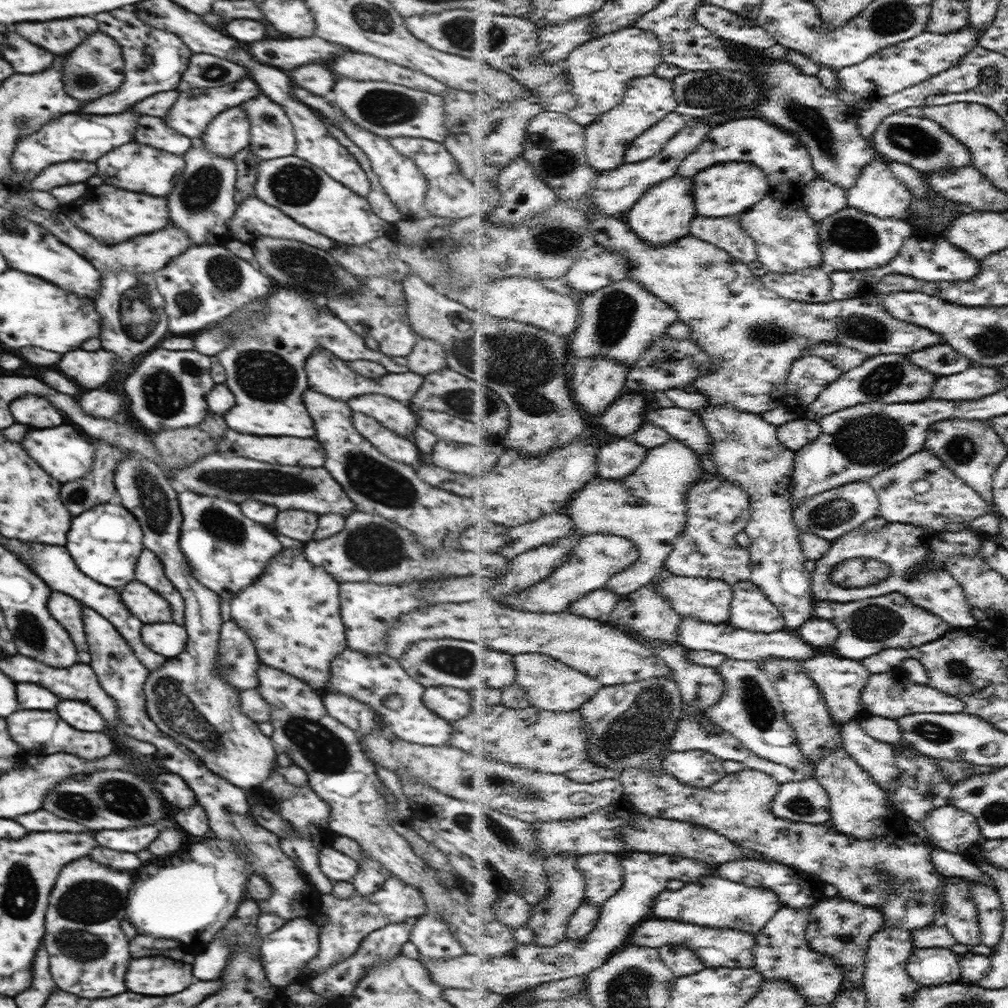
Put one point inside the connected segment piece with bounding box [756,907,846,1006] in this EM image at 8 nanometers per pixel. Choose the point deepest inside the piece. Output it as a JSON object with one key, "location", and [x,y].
{"location":[784,952]}

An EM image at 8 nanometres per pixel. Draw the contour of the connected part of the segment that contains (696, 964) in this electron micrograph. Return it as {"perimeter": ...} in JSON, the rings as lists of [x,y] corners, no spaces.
{"perimeter":[[[669,944],[660,950],[662,958],[679,978],[702,973],[708,967],[704,959],[688,946]]]}

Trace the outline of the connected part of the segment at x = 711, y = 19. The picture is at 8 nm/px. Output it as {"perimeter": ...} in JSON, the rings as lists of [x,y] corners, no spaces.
{"perimeter":[[[707,3],[698,9],[697,15],[697,20],[701,22],[702,26],[706,26],[725,40],[748,42],[748,40],[760,38],[756,44],[756,46],[760,46],[760,49],[772,48],[779,43],[776,37],[772,36],[761,25],[748,24],[748,19],[727,8]]]}

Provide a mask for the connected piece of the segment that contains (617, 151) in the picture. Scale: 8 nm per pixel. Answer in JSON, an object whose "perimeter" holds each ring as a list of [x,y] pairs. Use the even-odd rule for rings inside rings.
{"perimeter":[[[657,74],[637,78],[630,84],[625,101],[620,106],[604,113],[600,120],[587,127],[587,153],[590,165],[601,172],[616,170],[626,165],[627,152],[633,142],[666,116],[676,112],[679,106],[673,80]]]}

